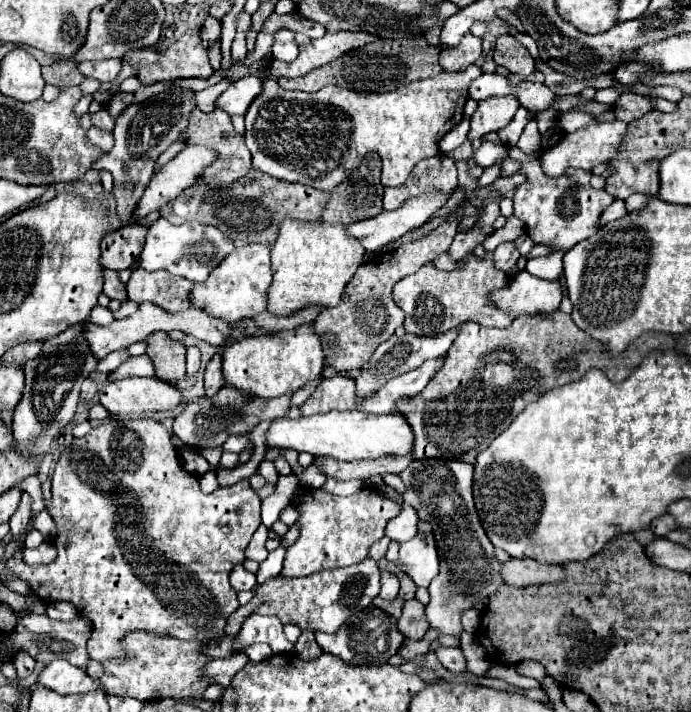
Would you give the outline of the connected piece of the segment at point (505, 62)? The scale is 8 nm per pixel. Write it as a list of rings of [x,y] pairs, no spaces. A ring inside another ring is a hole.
[[[500,35],[494,49],[494,61],[506,67],[510,73],[528,77],[536,71],[536,63],[526,51],[526,47],[512,35]]]

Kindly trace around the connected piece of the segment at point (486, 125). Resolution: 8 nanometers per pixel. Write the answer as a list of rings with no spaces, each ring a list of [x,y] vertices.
[[[512,95],[490,97],[484,101],[478,101],[478,109],[474,111],[474,115],[470,119],[468,139],[474,141],[490,131],[500,131],[502,127],[506,127],[512,121],[518,107],[520,107],[520,103]]]

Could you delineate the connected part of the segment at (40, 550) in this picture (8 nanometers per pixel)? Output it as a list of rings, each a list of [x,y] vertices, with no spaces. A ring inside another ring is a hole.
[[[42,543],[36,549],[24,549],[24,561],[28,565],[46,565],[46,563],[52,563],[54,559],[56,559],[56,551],[54,551],[54,545],[50,543]]]

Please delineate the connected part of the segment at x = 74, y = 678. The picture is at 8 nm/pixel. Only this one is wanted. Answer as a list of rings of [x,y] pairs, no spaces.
[[[62,659],[48,663],[38,675],[38,683],[50,691],[56,691],[58,695],[102,691],[102,683],[96,683],[82,669]]]

